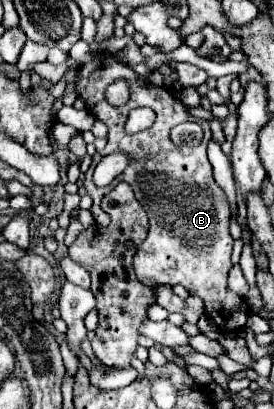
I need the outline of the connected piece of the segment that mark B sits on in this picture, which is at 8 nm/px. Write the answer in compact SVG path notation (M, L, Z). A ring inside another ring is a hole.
M96 53L94 63L82 65L78 71L76 81L76 93L84 99L86 107L94 113L96 119L104 121L108 125L108 145L104 149L104 155L110 155L114 151L128 151L132 155L132 163L126 167L126 171L116 177L116 181L108 187L96 187L92 181L94 167L98 163L92 163L86 171L84 187L88 195L94 199L92 215L94 221L100 227L106 227L110 223L110 217L100 209L100 199L120 181L128 183L134 189L134 195L138 203L148 213L150 219L150 233L148 239L140 245L138 255L134 257L134 271L138 279L144 285L154 283L168 283L168 285L184 285L190 295L196 295L206 305L206 315L218 325L222 333L234 333L244 329L250 307L244 301L244 297L230 293L226 287L228 271L232 267L230 255L234 239L230 235L230 203L226 199L226 193L216 185L212 177L212 165L206 155L206 145L212 137L208 121L202 121L204 129L204 141L198 147L176 147L170 141L170 129L178 123L196 121L192 115L188 115L180 101L174 99L174 95L168 89L152 87L152 85L140 85L138 75L128 67L116 61L114 55L108 53ZM118 79L126 79L130 83L130 99L122 107L112 107L106 101L106 87ZM134 107L150 107L156 113L156 121L150 129L128 135L124 131L124 123L128 119L128 111Z

